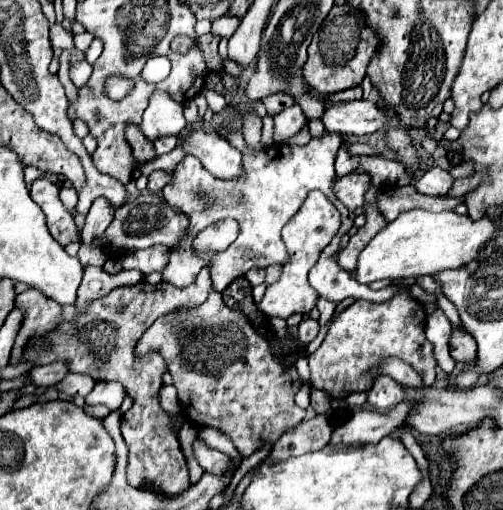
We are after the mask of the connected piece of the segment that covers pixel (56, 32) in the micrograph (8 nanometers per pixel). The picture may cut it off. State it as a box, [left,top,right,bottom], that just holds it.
[51,23,83,63]

